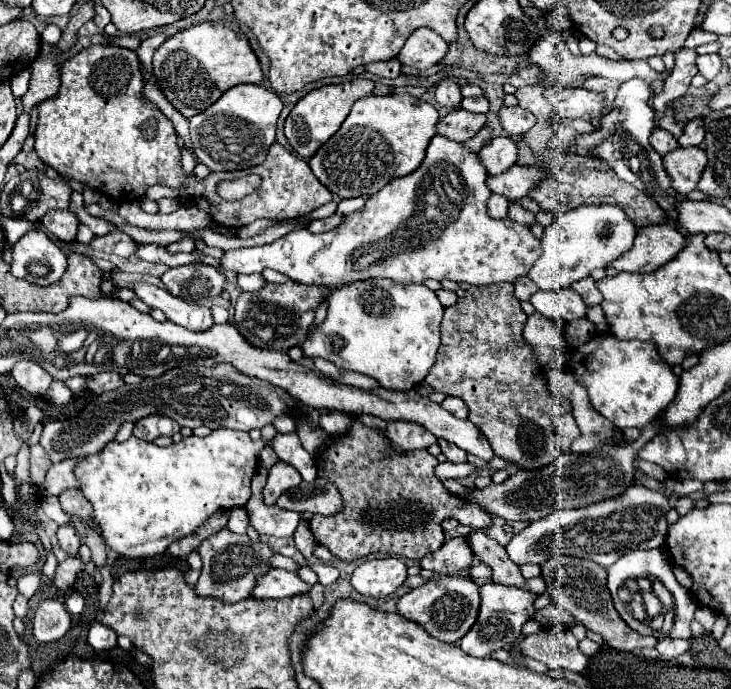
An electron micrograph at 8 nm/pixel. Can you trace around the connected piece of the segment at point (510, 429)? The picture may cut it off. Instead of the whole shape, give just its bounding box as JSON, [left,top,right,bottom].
[425,282,571,470]

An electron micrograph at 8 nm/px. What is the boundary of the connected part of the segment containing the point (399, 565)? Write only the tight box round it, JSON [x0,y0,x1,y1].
[353,558,407,598]

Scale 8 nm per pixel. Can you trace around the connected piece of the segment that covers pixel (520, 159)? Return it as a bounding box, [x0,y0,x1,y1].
[517,140,539,166]

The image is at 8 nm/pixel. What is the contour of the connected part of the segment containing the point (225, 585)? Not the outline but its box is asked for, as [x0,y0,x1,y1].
[195,528,273,604]

